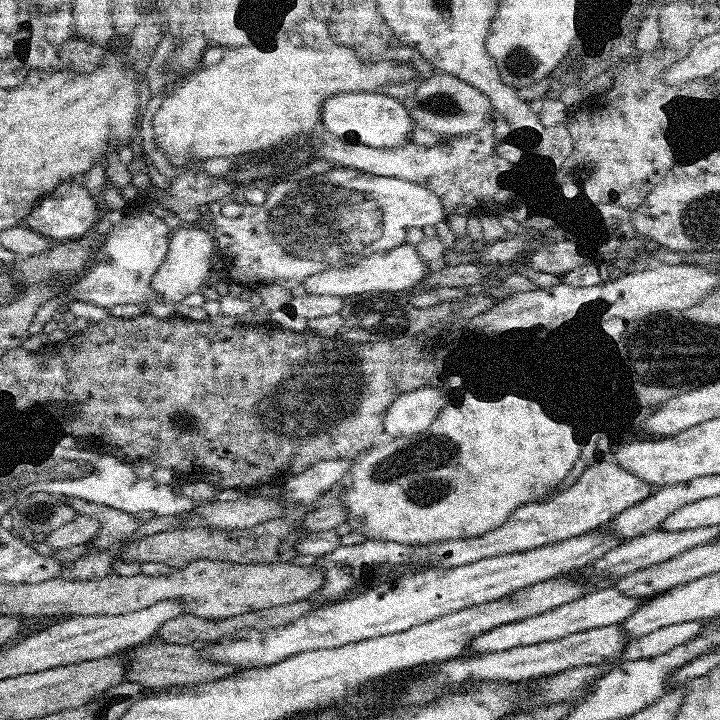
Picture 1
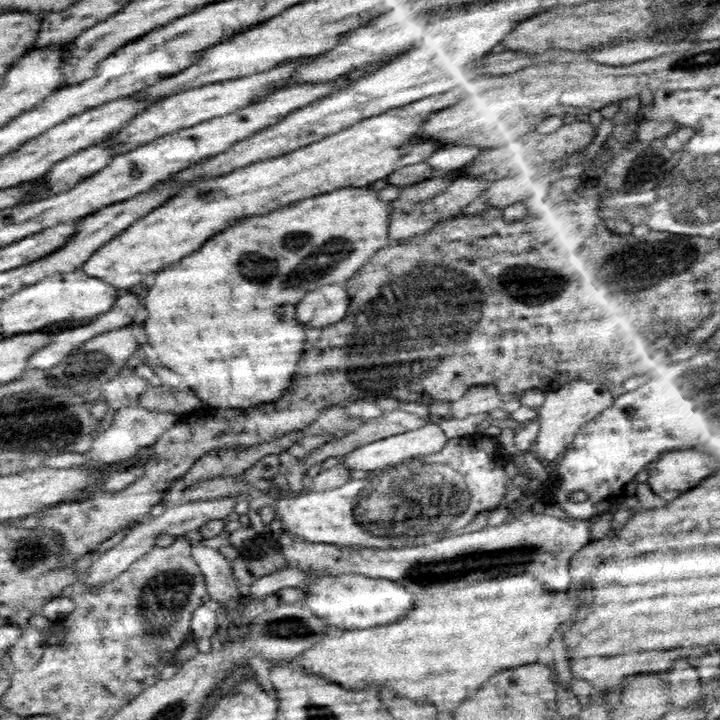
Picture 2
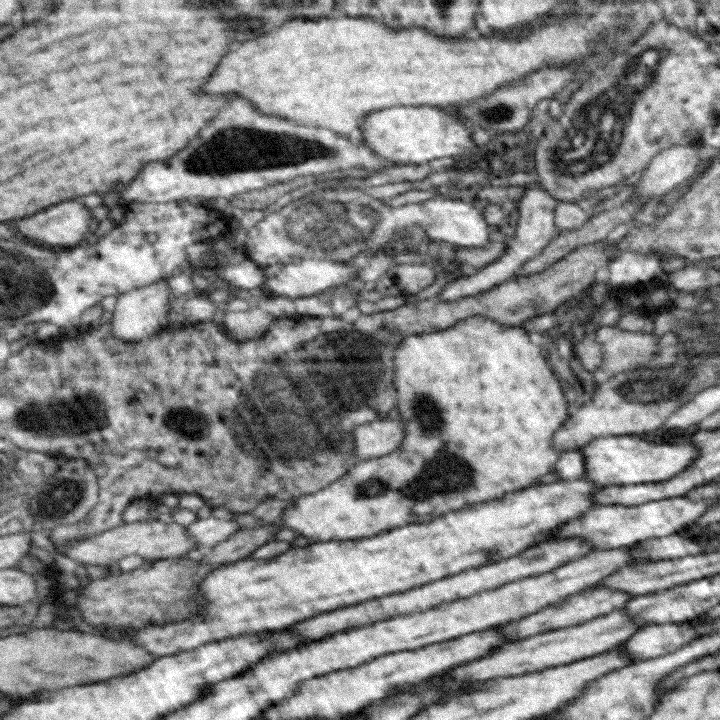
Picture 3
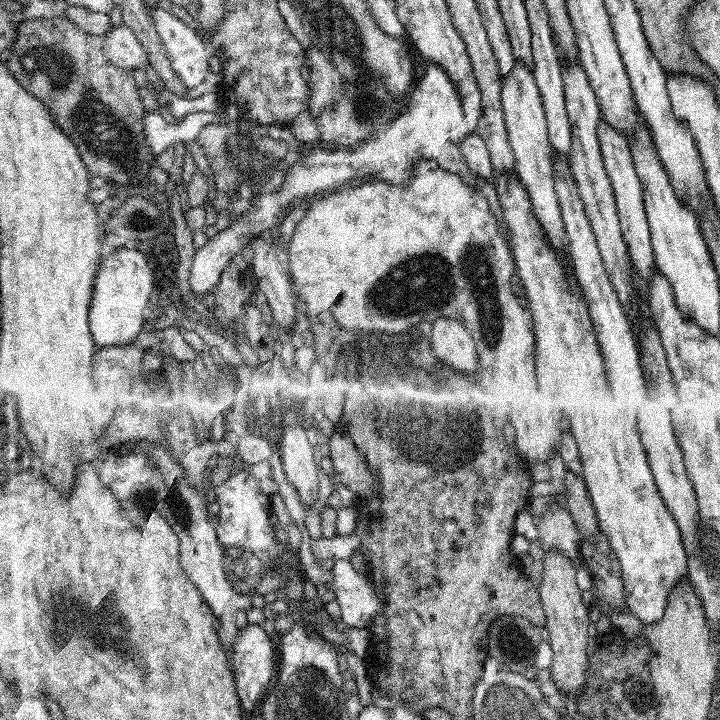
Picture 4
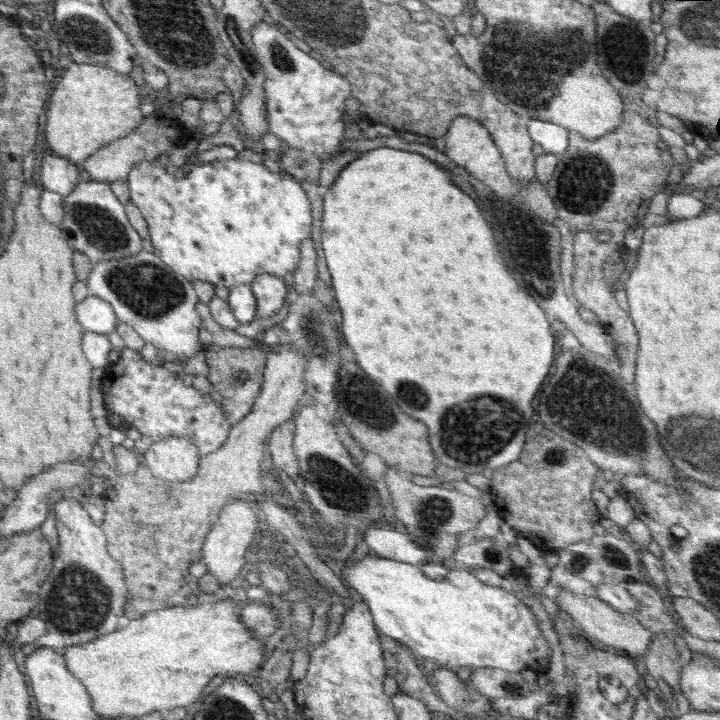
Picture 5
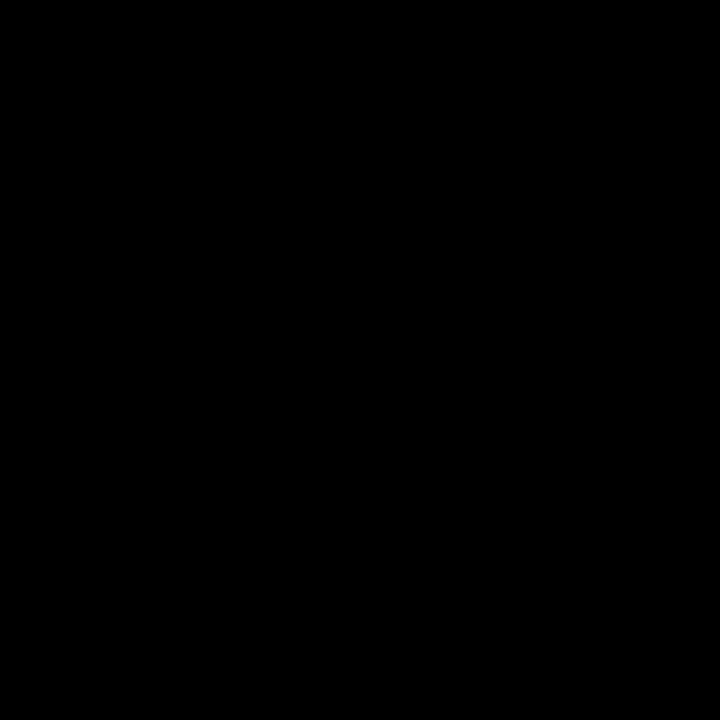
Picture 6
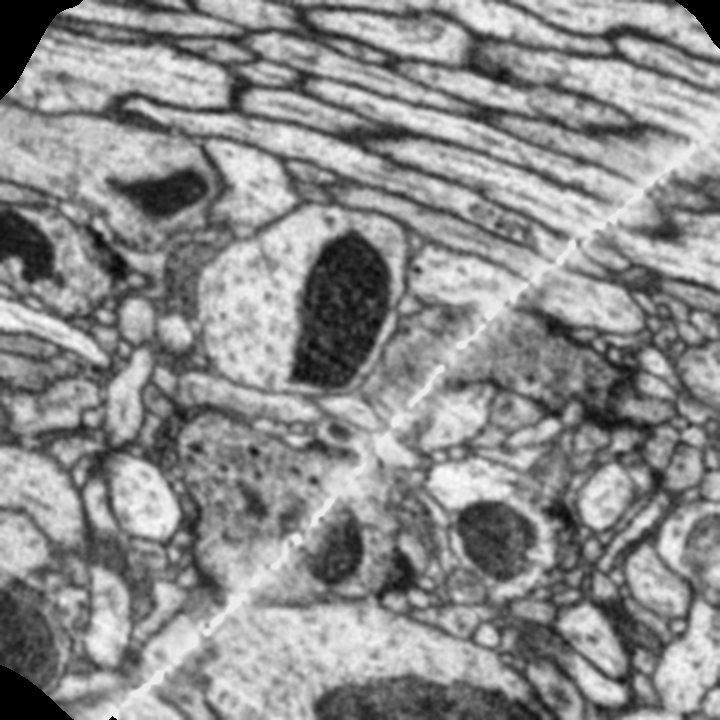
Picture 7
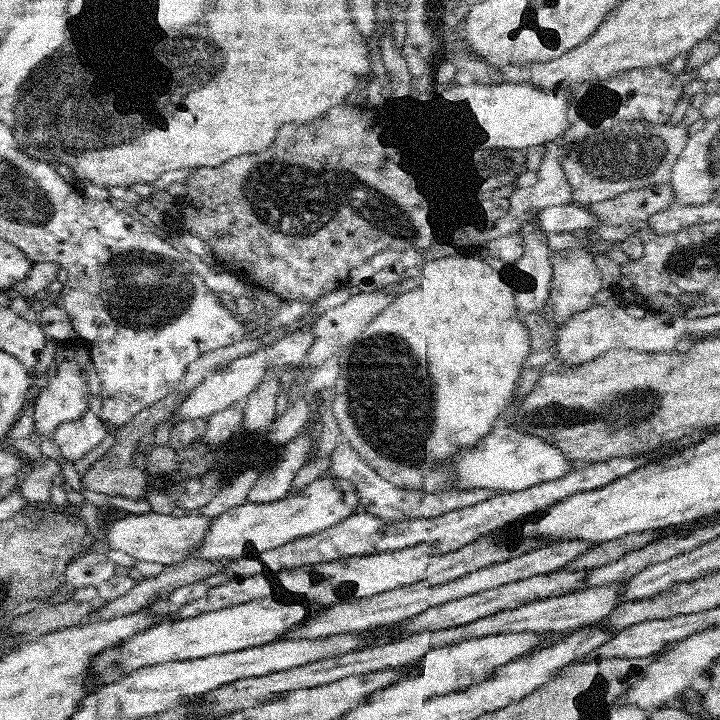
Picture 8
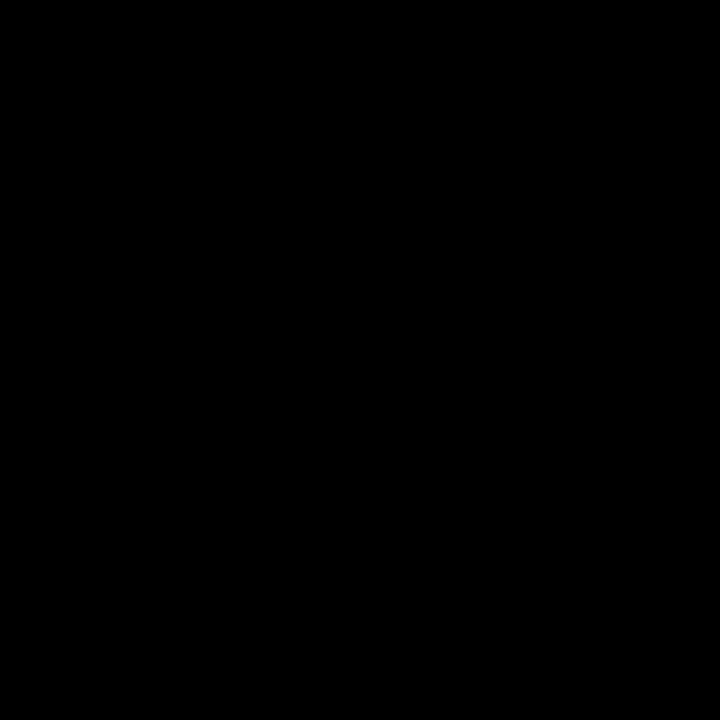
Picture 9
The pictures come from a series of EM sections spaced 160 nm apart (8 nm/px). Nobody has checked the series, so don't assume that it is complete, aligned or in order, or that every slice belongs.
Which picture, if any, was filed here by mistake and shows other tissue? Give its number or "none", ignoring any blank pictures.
5

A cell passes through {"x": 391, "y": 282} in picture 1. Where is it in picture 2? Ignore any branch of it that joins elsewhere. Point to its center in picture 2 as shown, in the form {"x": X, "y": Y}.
{"x": 384, "y": 453}

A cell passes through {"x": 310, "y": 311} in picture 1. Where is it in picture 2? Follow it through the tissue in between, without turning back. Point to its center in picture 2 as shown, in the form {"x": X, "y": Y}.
{"x": 391, "y": 422}

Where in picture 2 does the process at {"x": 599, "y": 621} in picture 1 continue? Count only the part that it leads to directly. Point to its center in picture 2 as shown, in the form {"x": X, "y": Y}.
{"x": 180, "y": 111}

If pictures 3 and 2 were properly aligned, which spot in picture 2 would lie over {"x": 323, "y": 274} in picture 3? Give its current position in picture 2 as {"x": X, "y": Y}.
{"x": 413, "y": 449}

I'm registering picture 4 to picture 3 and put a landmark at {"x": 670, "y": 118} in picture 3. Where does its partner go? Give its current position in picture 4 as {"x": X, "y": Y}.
{"x": 96, "y": 66}

